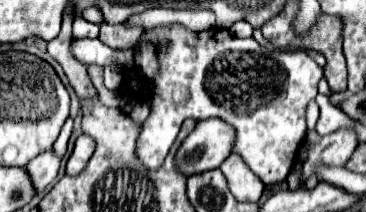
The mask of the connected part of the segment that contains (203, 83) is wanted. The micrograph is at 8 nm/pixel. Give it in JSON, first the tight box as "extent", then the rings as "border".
{"extent":[136,24,324,184],"border":[[[180,24],[148,30],[142,34],[136,46],[144,42],[152,44],[158,56],[158,72],[152,78],[148,78],[146,102],[150,106],[150,114],[142,124],[136,148],[136,158],[144,164],[144,168],[160,168],[186,118],[194,118],[196,122],[220,118],[236,130],[232,152],[236,152],[264,184],[276,184],[286,180],[294,164],[298,146],[306,134],[306,106],[312,98],[316,98],[318,82],[324,76],[322,68],[314,62],[314,58],[310,58],[308,50],[268,50],[260,46],[254,38],[236,38],[224,28],[190,32]]]}

